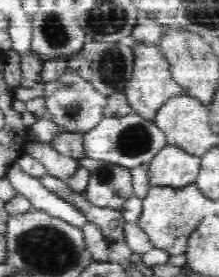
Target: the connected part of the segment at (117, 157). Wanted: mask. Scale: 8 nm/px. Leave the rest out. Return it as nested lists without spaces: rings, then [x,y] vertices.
[[[132,111],[120,116],[103,115],[101,120],[83,134],[83,155],[94,161],[132,169],[149,164],[167,144],[166,134],[155,122],[148,121]]]

